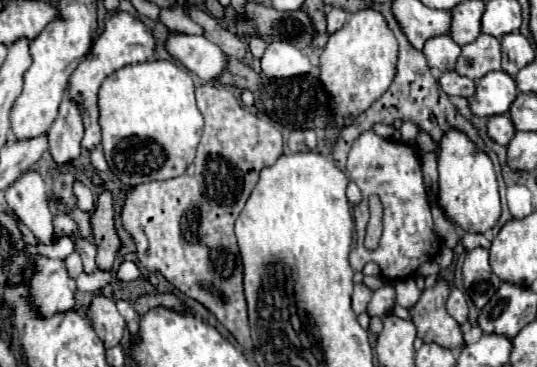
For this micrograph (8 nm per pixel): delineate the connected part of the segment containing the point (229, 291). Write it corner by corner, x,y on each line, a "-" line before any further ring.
202,84
196,88
196,102
206,126
194,162
178,178
124,190
120,218
136,242
140,264
148,272
160,272
180,292
206,306
242,348
252,350
234,222
260,170
282,156
284,137
276,122
246,109
226,88

